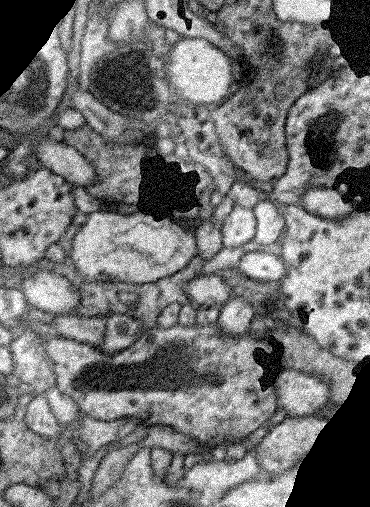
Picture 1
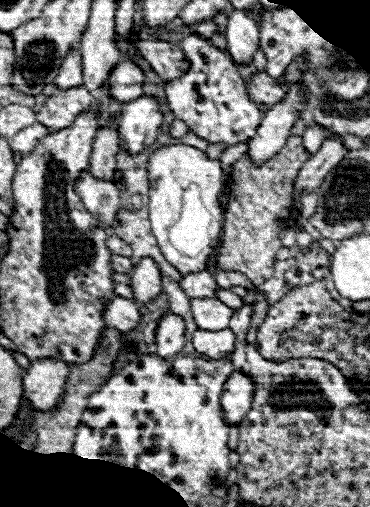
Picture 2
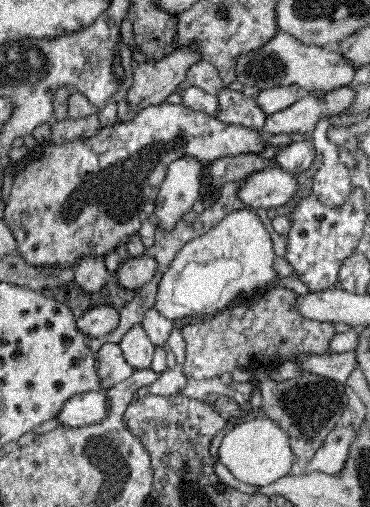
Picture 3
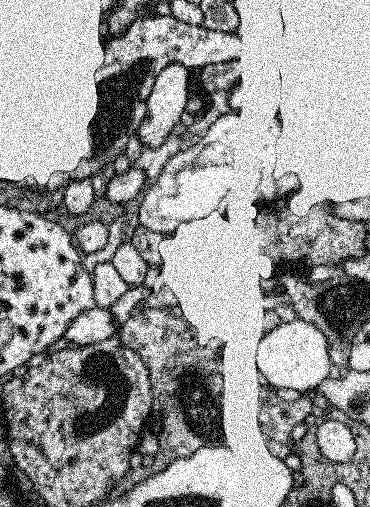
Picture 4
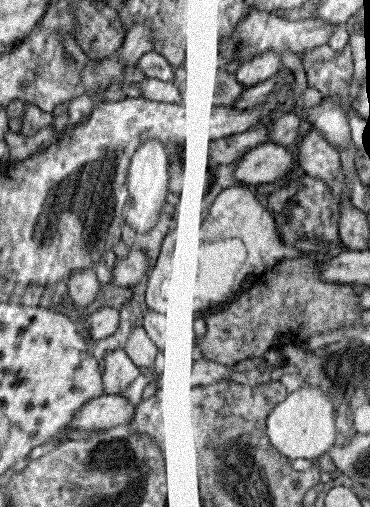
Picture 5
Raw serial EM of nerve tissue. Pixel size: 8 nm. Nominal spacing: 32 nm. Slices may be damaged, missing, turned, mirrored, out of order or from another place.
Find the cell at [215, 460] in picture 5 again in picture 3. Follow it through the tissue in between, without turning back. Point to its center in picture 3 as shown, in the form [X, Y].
[188, 501]

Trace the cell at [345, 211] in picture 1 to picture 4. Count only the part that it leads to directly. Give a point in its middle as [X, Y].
[96, 326]

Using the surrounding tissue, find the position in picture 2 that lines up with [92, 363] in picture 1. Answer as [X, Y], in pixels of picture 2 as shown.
[68, 170]

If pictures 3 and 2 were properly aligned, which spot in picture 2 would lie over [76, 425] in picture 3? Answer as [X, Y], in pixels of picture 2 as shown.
[249, 405]

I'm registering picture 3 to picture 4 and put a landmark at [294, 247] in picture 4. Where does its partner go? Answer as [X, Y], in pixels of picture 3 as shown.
[268, 343]

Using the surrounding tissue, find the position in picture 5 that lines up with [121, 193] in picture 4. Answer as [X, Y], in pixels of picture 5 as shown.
[126, 276]

